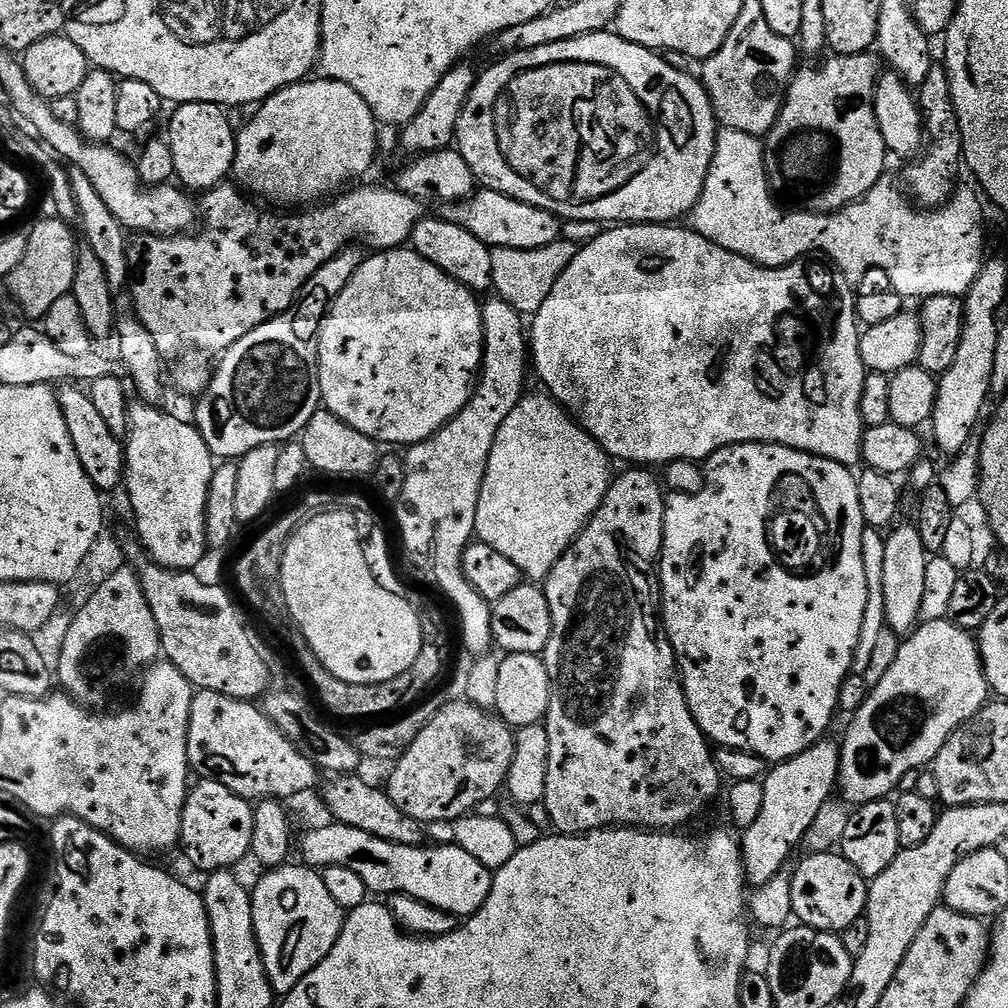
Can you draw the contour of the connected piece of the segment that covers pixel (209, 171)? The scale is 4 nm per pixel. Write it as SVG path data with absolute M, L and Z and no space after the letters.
M202 102L181 104L175 111L168 124L166 139L174 154L179 183L188 190L211 190L225 183L232 172L232 163L236 160L237 133L234 128L232 132L229 113L221 105Z

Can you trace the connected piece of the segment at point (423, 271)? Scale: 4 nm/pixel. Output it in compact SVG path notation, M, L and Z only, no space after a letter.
M401 246L391 250L380 250L369 255L358 266L354 278L346 282L341 292L335 293L330 307L324 314L320 324L320 399L323 407L362 434L366 434L381 446L387 444L404 444L411 446L430 438L437 430L453 420L468 404L468 399L478 383L480 365L484 361L484 324L481 312L481 301L473 289L448 276L438 266L434 266L426 258L422 258L411 247Z

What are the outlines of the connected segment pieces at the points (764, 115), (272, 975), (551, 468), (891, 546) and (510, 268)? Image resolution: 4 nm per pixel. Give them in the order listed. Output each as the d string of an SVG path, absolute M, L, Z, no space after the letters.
M759 11L741 12L726 42L702 64L702 83L716 112L717 121L723 127L742 130L757 138L767 137L768 131L776 125L776 120L780 117L780 109L784 107L784 98L788 95L789 83L797 71L796 54L798 55L797 45L787 36L774 34L774 30L770 30L766 18L760 15Z
M283 866L265 871L252 893L252 917L256 941L266 966L266 974L276 994L287 994L310 970L317 968L338 942L345 913L330 898L319 871L307 866Z
M547 394L525 395L520 404L506 414L506 422L502 422L490 450L488 469L476 507L475 535L479 543L494 546L498 554L506 554L506 558L510 558L510 562L514 562L514 566L518 566L532 582L547 578L558 558L562 558L564 551L576 541L576 535L600 509L608 485L614 479L608 453L603 452L600 443L583 428L564 428L564 416L565 409Z
M915 523L893 527L894 532L885 539L886 555L883 559L883 590L885 623L901 636L909 635L919 623L922 597L925 594L926 566L929 557L927 543Z
M561 238L555 244L542 246L534 250L514 250L513 248L492 249L492 288L499 299L504 300L521 314L534 314L550 298L554 282L570 266L576 257L577 245L572 245L567 238Z

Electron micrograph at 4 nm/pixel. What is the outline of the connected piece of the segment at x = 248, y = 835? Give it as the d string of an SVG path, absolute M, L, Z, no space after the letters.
M200 778L191 785L182 810L180 844L188 860L196 868L228 870L252 850L254 838L254 808L244 797L234 794L222 782Z

